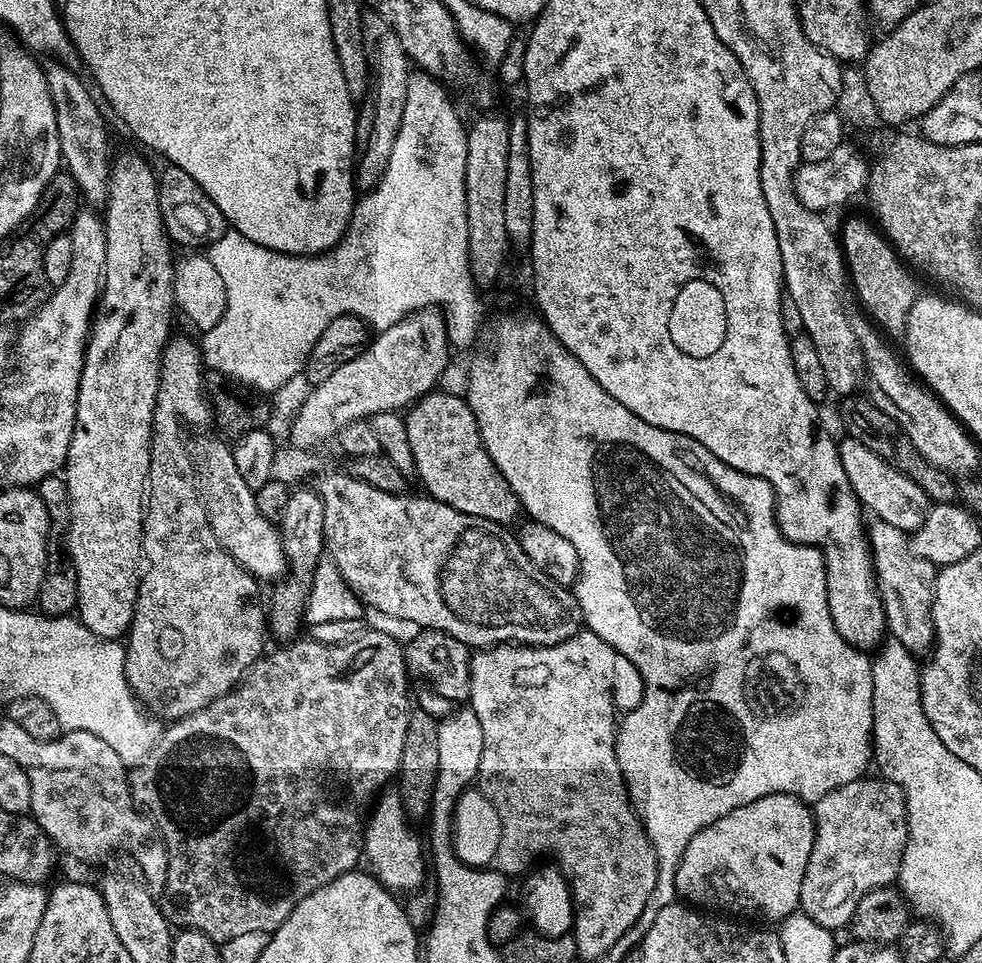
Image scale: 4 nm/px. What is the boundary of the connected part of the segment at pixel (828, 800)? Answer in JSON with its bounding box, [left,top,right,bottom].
[799,778,908,930]

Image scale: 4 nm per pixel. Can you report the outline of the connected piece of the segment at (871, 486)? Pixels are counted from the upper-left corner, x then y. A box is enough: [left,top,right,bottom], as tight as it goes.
[840,438,930,534]

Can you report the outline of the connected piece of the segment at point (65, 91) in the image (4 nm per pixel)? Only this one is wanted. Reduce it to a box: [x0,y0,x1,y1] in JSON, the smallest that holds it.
[43,59,110,200]

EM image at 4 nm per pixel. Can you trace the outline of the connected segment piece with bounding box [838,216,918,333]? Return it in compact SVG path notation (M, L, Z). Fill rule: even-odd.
M852 216L844 224L844 233L839 233L842 256L846 261L846 272L852 275L856 296L864 303L864 308L881 324L885 333L899 333L908 324L908 312L918 299L916 280L907 272L905 261L873 225L868 225L860 216Z

